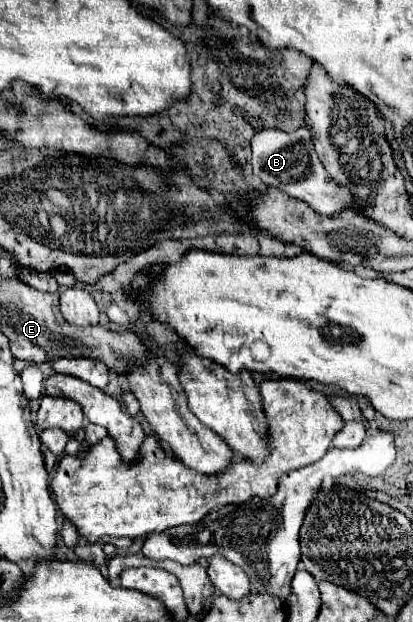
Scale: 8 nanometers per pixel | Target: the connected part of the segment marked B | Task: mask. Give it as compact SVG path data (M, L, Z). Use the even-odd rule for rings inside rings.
M306 125L298 127L292 133L284 133L280 129L264 129L256 133L252 137L252 167L254 175L260 177L260 181L284 191L292 199L308 203L308 207L312 207L316 213L334 215L354 205L354 199L350 199L350 191L346 191L346 187L338 187L330 179L322 163L318 163L318 155L314 151Z

